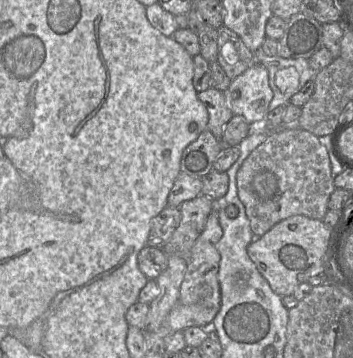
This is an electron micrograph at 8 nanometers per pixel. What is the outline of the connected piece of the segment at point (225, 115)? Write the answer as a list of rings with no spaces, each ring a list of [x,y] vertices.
[[[209,87],[198,92],[197,96],[208,111],[207,129],[213,133],[218,141],[221,141],[224,127],[234,115],[227,104],[225,93]]]

